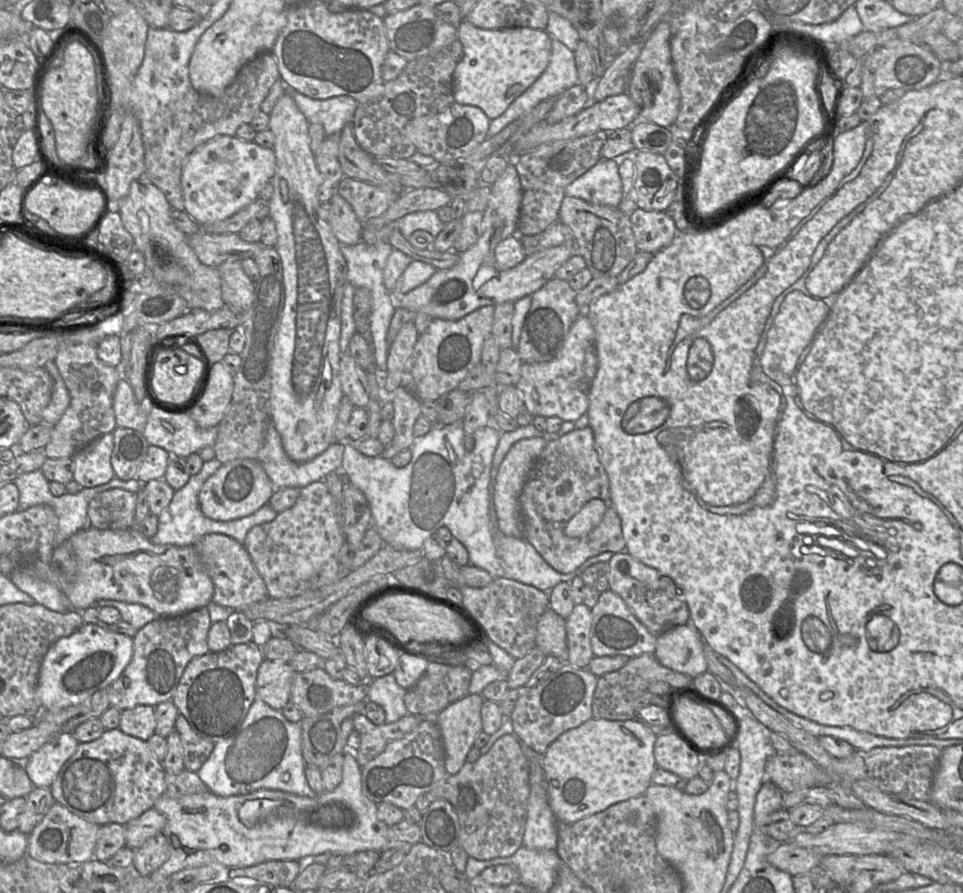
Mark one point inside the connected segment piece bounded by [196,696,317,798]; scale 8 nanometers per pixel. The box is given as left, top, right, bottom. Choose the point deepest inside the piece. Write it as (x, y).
(265, 752)

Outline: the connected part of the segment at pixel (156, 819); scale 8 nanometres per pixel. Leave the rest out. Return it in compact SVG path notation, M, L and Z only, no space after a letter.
M154 807L125 824L126 847L137 849L150 837L162 833L166 825L165 816Z

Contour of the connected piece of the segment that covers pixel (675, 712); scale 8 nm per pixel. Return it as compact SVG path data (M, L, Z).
M687 698L670 703L673 725L697 747L718 746L725 741L725 732L710 709Z

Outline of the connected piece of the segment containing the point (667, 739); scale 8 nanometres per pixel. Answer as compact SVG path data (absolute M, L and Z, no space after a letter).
M673 732L657 736L654 757L658 768L688 781L698 776L703 763L703 759Z

